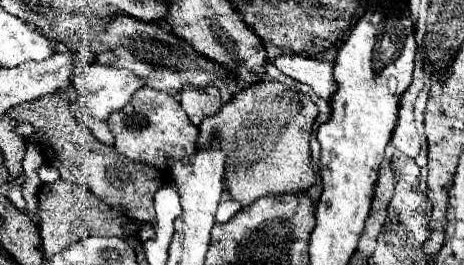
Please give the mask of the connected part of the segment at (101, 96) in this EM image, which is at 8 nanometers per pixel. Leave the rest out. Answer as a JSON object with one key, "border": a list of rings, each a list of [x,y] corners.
{"border":[[[94,62],[84,74],[74,78],[74,90],[76,90],[76,104],[82,112],[88,112],[90,116],[94,116],[96,120],[108,120],[112,112],[124,108],[132,94],[136,90],[140,90],[142,80],[138,76],[134,76],[132,72],[124,70],[124,68],[112,68],[110,64],[98,64]]]}

